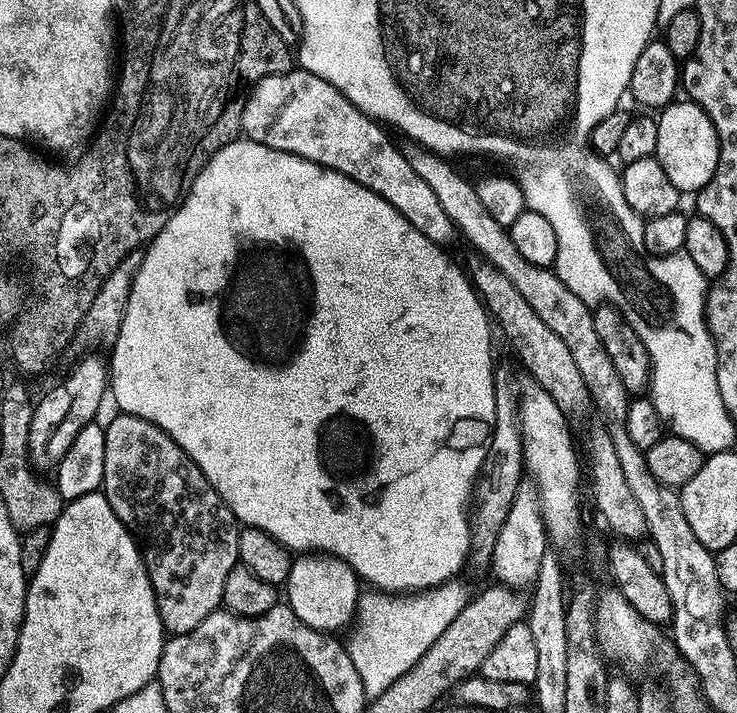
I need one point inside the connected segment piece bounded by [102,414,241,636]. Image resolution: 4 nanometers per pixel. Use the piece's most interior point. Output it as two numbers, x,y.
189,537

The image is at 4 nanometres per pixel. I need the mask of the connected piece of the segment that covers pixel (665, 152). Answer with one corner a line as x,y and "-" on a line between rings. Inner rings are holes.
687,98
677,99
659,113
658,146
655,159
666,170
666,178
674,182
681,194
695,194
714,178
714,170
718,166
720,143
712,125
712,119

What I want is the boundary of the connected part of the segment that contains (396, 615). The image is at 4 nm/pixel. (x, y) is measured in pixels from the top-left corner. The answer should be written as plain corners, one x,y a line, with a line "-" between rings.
460,578
444,581
429,590
417,594
389,594
383,590
368,590
360,597
358,605
358,624
360,633
353,644
347,645
348,657
358,670
365,697
382,694
398,678
415,667
416,663
432,646
470,599
470,591

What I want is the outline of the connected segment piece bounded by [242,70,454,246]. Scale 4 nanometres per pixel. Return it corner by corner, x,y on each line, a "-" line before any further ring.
293,70
282,76
267,76
265,80
259,80
244,107
242,132
247,139
279,152
301,156
304,160
313,161
324,168
333,168
335,172
357,180
362,186
386,198
386,202
390,202
390,206
401,212
419,232
426,234
426,238
441,246
447,245
447,240
452,234
454,236
454,227
446,210
442,210
434,190
430,190
430,186
426,186
426,182
422,182
422,178
418,178
418,174
410,170
410,162
406,162
403,151
399,147
395,148
391,138
383,131
387,132
371,116
351,104
335,86
303,70

